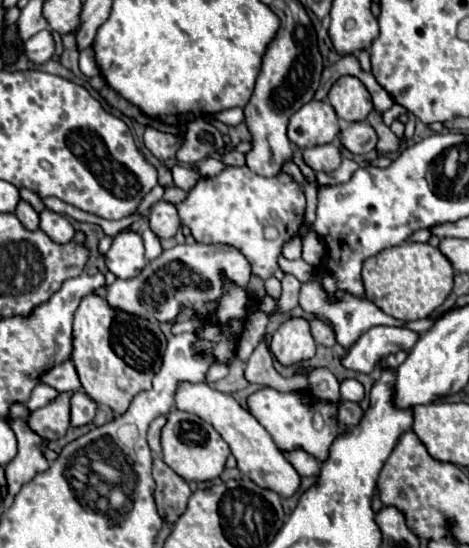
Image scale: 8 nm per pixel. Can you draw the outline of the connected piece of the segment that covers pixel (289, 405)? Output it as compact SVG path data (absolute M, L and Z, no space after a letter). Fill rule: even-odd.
M264 387L246 399L246 407L258 419L258 423L270 433L270 437L274 439L274 443L280 451L302 449L302 451L310 453L314 459L318 459L320 463L324 463L324 457L328 457L328 445L332 445L332 437L336 437L336 433L344 433L344 427L338 423L340 401L334 403L328 399L314 397L310 403L304 403L300 391L282 393L282 391L276 391L274 387ZM314 409L322 411L324 427L320 431L314 429L314 423L312 423Z

